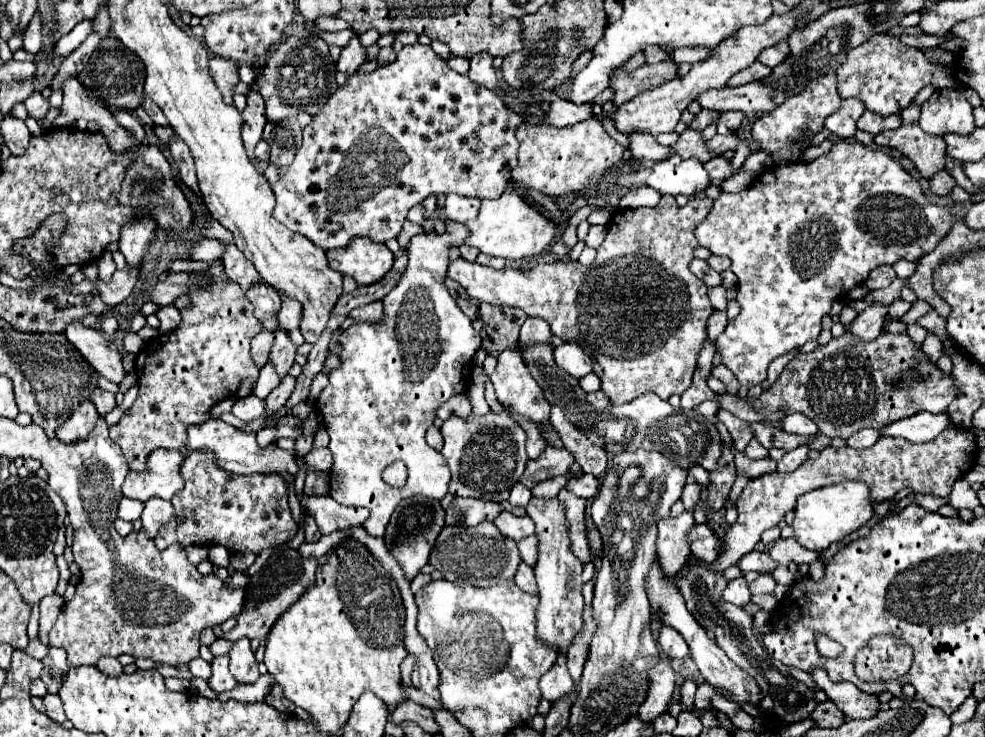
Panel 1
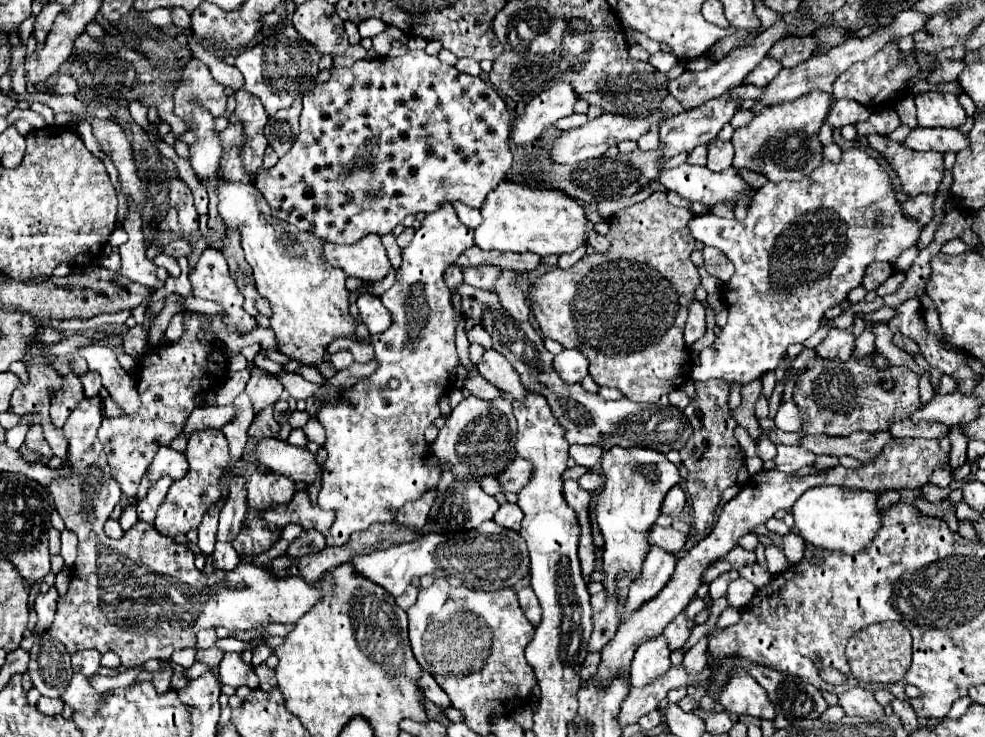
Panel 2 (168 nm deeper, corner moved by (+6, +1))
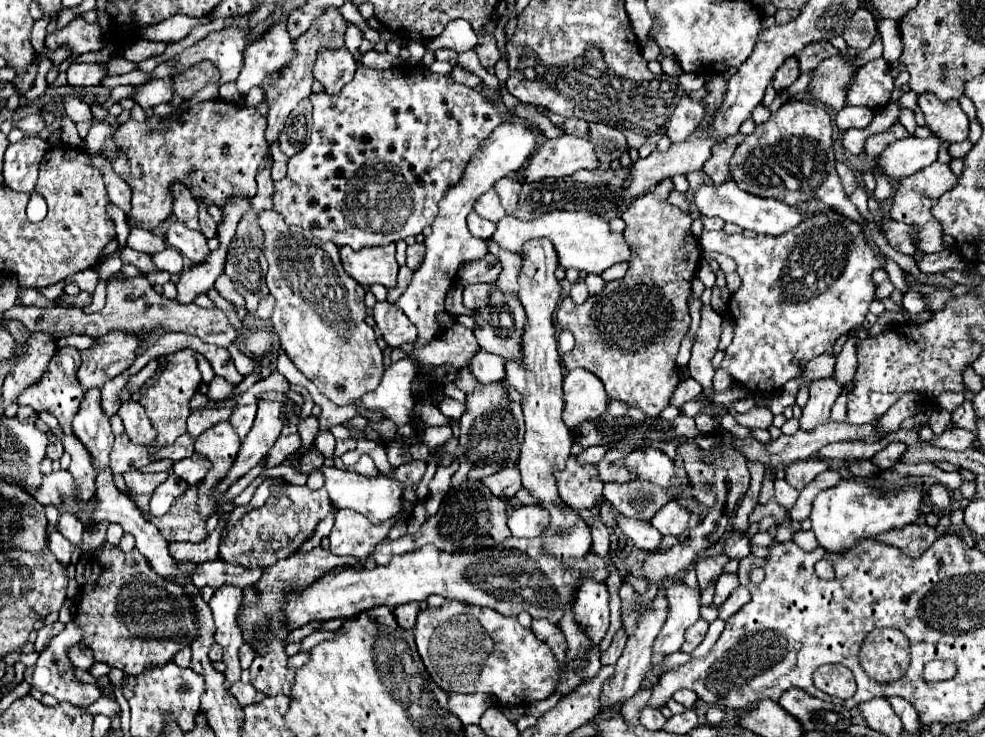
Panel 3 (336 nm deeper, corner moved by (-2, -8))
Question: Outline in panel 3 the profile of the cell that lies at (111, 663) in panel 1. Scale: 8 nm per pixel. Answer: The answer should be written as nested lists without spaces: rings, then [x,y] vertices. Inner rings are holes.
[[[78,643],[72,649],[68,649],[68,657],[70,657],[70,663],[74,667],[84,669],[84,671],[88,671],[92,667],[92,663],[94,663],[94,655],[90,653],[90,649],[84,643]]]

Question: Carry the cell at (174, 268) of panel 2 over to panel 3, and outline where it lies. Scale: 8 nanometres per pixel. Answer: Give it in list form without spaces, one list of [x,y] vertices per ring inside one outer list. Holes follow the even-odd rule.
[[[166,247],[164,251],[160,251],[160,253],[154,253],[152,255],[152,261],[156,263],[156,267],[160,269],[160,271],[168,271],[168,273],[180,273],[182,271],[182,255],[176,251],[176,249],[172,249],[172,247]]]

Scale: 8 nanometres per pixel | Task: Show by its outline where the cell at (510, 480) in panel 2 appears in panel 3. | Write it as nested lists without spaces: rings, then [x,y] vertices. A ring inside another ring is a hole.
[[[506,467],[500,473],[494,473],[490,477],[484,477],[482,483],[496,497],[502,497],[502,499],[512,499],[522,489],[522,481],[518,477],[518,469],[516,467]]]

